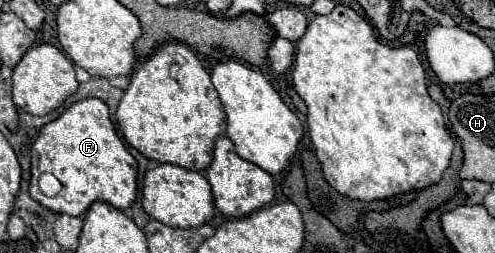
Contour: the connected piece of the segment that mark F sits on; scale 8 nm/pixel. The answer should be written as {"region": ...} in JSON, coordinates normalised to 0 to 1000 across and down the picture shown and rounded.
{"region":[[[158,399],[113,478],[93,486],[65,573],[61,613],[61,771],[109,842],[162,858],[190,794],[214,794],[234,826],[259,826],[275,787],[279,644],[238,542],[210,399]]]}

